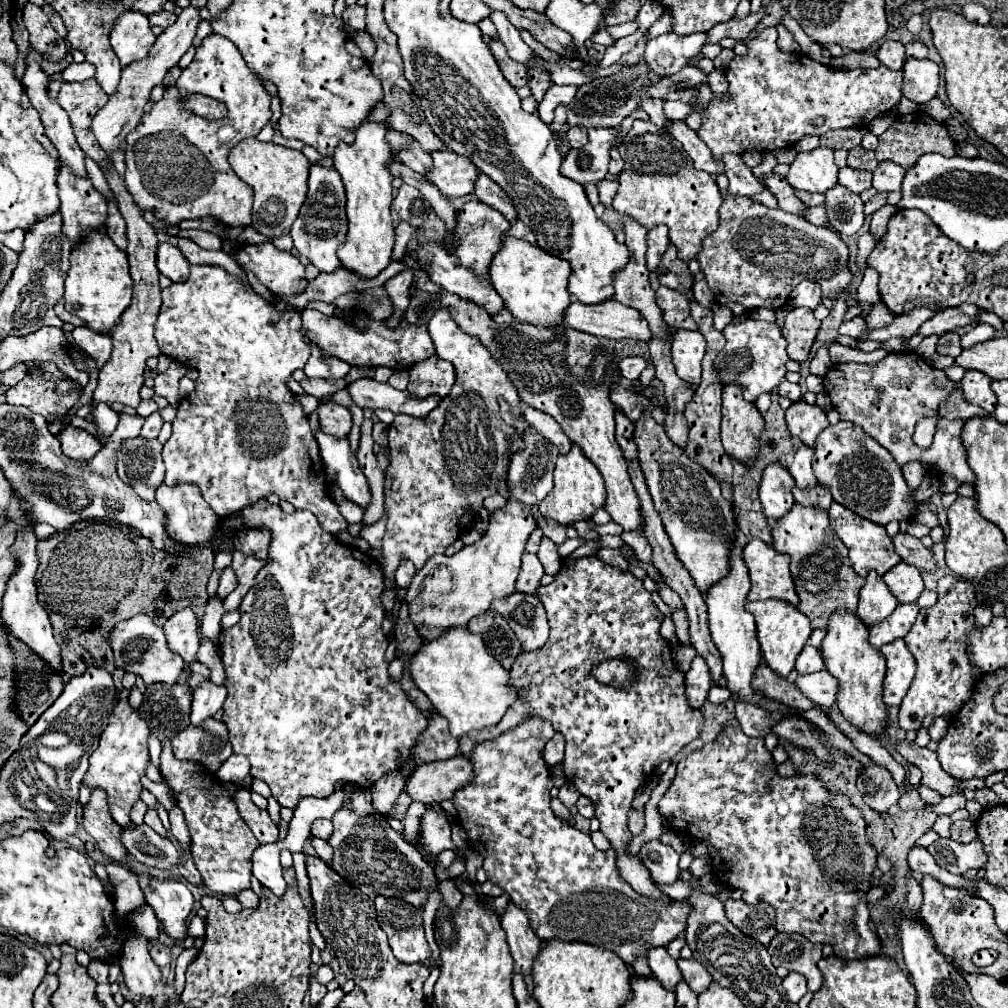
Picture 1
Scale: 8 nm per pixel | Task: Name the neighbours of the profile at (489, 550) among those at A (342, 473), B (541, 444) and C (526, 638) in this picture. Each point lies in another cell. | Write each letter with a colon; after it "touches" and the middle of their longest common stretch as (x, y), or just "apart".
A: apart
B: touches (519, 499)
C: touches (499, 598)

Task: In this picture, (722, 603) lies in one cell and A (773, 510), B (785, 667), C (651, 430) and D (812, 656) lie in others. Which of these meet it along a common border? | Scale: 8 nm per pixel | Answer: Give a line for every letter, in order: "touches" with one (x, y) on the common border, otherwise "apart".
A: apart
B: touches (755, 629)
C: touches (728, 567)
D: apart

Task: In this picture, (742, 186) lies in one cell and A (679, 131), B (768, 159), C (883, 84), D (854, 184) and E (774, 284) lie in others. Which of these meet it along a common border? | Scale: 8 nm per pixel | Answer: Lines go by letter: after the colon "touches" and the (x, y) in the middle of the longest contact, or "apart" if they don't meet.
A: touches (724, 166)
B: touches (754, 174)
C: touches (730, 152)
D: apart
E: touches (737, 195)

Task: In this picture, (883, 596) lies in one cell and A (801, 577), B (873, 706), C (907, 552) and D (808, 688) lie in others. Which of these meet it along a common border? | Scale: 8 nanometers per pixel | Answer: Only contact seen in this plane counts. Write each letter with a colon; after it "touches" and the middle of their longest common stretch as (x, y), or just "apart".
A: touches (858, 594)
B: touches (861, 620)
C: apart
D: apart

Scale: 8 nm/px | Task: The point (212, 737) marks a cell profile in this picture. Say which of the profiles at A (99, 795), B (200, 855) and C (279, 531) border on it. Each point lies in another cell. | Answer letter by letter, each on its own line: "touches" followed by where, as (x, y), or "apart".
A: apart
B: touches (189, 760)
C: touches (228, 735)

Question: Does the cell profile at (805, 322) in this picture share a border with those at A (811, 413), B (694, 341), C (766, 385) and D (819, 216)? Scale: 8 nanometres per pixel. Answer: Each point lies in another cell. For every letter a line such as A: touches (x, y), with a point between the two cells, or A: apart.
A: apart
B: apart
C: touches (785, 341)
D: apart

